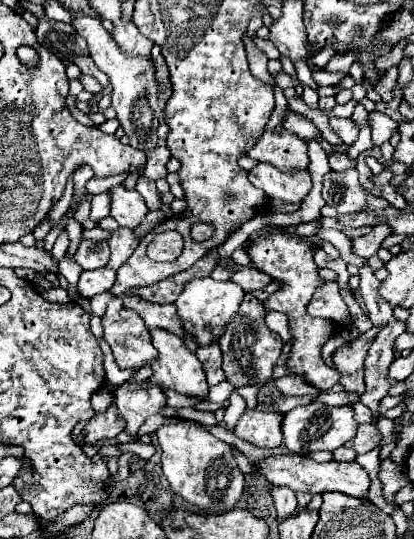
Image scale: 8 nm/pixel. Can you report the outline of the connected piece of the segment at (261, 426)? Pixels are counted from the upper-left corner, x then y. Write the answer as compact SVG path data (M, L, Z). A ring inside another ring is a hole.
M247 410L233 428L233 434L259 448L277 448L281 444L283 416L277 412Z

